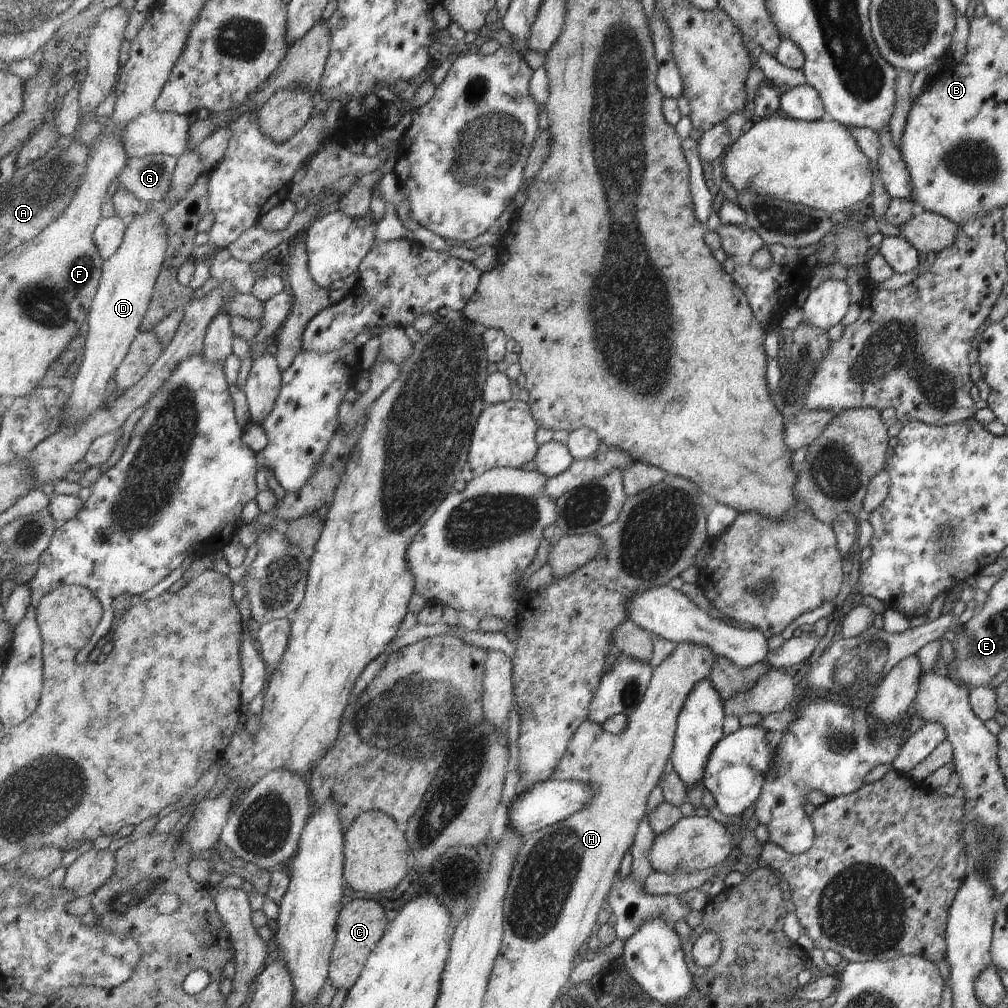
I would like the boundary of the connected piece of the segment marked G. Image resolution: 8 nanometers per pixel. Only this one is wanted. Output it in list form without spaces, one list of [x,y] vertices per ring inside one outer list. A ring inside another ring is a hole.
[[[149,155],[143,158],[128,158],[128,163],[118,176],[120,186],[131,190],[142,202],[165,200],[173,173],[178,165],[175,155]]]

